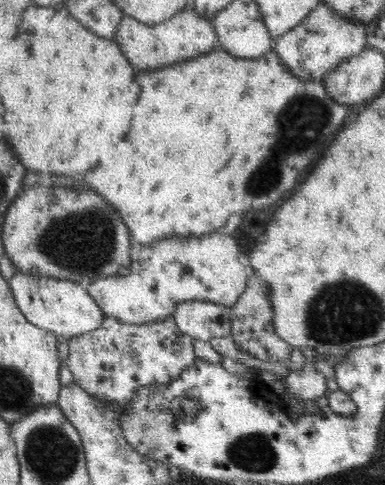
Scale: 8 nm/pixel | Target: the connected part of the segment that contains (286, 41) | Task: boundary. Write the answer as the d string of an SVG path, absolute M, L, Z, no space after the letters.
M323 1L294 28L272 41L273 50L281 63L300 80L323 80L324 75L342 61L357 55L366 48L369 28L364 22L346 20L328 8Z

